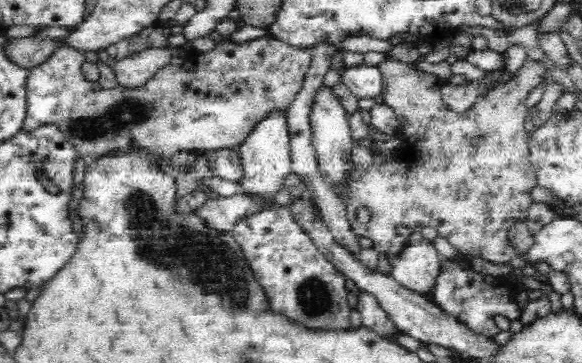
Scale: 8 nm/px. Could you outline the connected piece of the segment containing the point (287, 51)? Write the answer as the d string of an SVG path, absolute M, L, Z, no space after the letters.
M269 34L242 44L222 40L208 52L198 53L189 49L185 52L185 58L182 64L168 64L158 69L142 86L125 87L118 84L114 88L102 89L98 81L88 80L82 72L85 52L62 45L47 62L30 69L26 86L26 118L22 129L31 131L39 126L54 124L75 152L86 159L130 147L144 147L150 153L166 159L182 150L206 153L237 148L269 110L286 111L289 108L304 86L310 61L307 49L288 46Z

